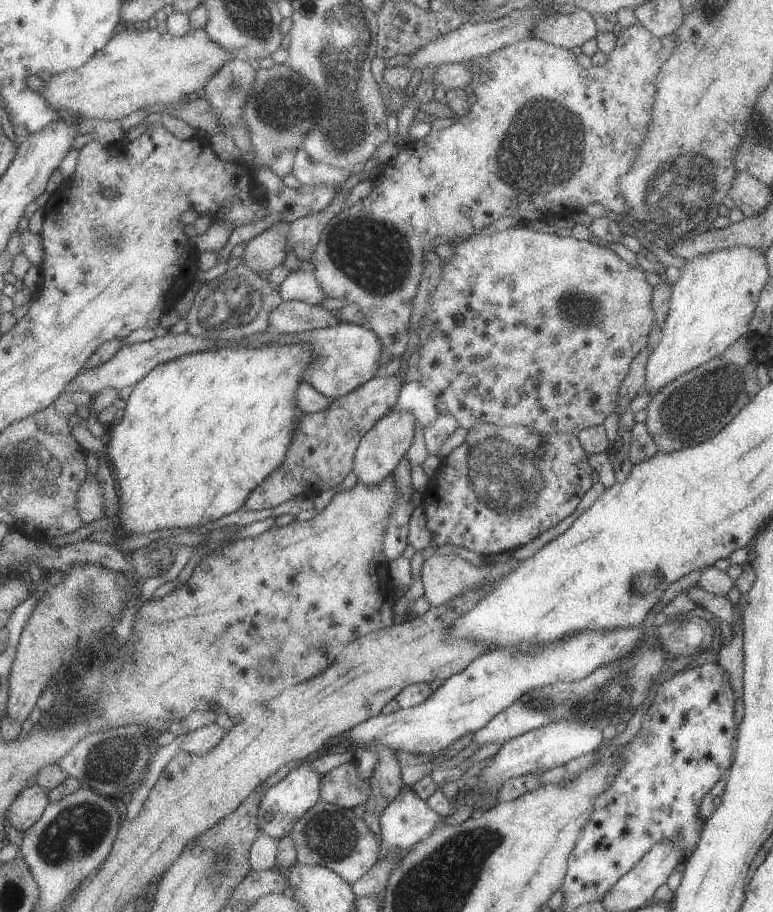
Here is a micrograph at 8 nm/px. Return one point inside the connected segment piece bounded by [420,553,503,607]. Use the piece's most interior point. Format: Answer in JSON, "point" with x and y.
{"point":[443,576]}

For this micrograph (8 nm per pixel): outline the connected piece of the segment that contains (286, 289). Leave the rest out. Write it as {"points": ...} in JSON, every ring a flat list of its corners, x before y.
{"points":[[290,271,278,286,278,293,283,301,298,300,312,305,327,299,311,271]]}

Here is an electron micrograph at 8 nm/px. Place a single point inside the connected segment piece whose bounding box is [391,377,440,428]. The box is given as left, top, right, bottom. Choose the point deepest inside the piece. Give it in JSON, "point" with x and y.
{"point":[416,397]}

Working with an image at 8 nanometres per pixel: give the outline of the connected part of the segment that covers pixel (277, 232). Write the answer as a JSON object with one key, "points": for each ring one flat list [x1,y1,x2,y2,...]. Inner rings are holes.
{"points":[[273,223,247,242,241,258,243,265,259,274,282,264,286,254,286,236,290,223]]}

